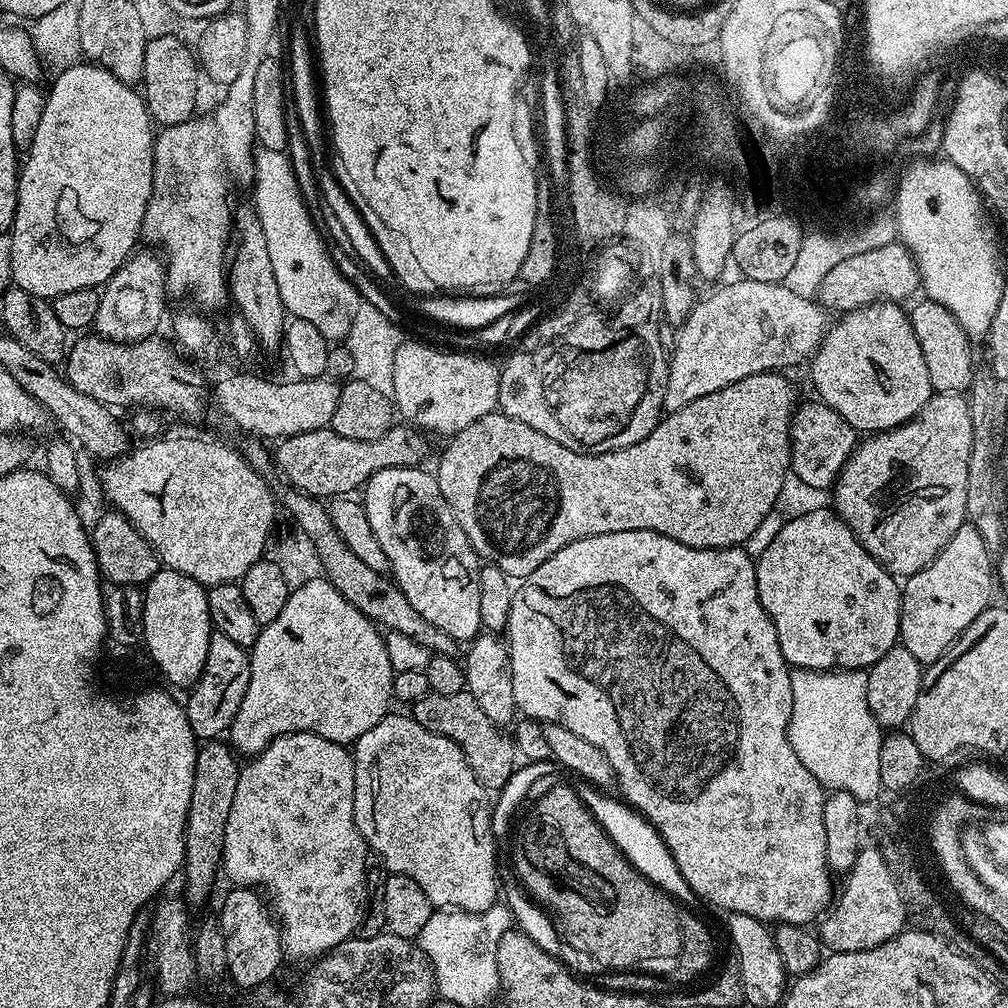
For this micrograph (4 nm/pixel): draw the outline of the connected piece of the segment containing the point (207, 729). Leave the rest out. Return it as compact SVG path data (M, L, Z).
M213 631L206 653L205 668L187 693L188 700L184 704L184 713L190 722L190 730L194 730L197 741L215 741L223 737L232 726L232 720L242 706L242 698L246 698L246 686L250 686L249 653L238 642L230 642L226 634Z

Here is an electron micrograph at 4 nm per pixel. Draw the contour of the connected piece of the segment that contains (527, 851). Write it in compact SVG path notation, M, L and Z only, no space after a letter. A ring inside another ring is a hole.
M558 782L552 784L552 788L538 798L531 805L532 813L524 820L524 825L519 825L518 831L514 836L514 860L516 856L516 872L519 883L551 915L554 917L555 923L558 925L559 931L562 933L563 939L569 944L572 943L574 947L580 952L585 952L592 960L597 960L605 970L636 970L650 960L668 960L668 962L675 961L680 954L680 947L682 946L682 934L680 933L680 912L675 900L672 899L668 893L663 892L662 889L651 884L649 880L642 873L633 866L630 861L622 855L618 850L618 846L608 835L606 830L602 830L602 826L592 817L592 812L587 806L580 801L579 791L575 787L567 788L564 784Z

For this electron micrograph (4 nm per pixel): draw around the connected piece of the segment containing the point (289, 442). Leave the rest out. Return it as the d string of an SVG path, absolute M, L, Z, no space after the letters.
M404 422L393 423L392 428L382 434L382 438L374 438L370 442L342 438L342 434L329 426L322 430L310 430L306 434L283 437L275 445L274 464L278 472L280 468L287 483L307 496L335 498L363 489L378 470L421 467L428 456L428 440L429 437L420 429Z

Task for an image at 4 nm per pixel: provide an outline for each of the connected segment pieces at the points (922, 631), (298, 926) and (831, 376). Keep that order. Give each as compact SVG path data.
M966 522L925 568L903 581L899 643L918 658L920 665L934 663L993 603L992 588L994 592L994 560L988 556L978 530Z
M291 732L285 736L275 736L270 742L270 746L266 746L266 750L262 750L256 756L251 757L239 769L237 789L234 790L234 806L230 806L230 818L226 818L222 872L223 875L226 874L232 879L233 885L255 888L266 893L267 899L270 901L271 911L280 925L280 943L283 955L287 959L289 956L292 960L315 961L317 958L327 955L329 951L339 946L343 940L348 939L357 931L357 925L362 917L362 905L366 900L365 873L370 864L368 862L370 852L354 822L355 785L352 752L345 745L330 742L313 732Z
M877 302L843 313L837 319L840 321L837 324L835 321L824 333L824 341L816 347L810 361L812 384L820 395L817 396L819 403L842 414L860 434L888 432L904 424L919 414L934 391L930 374L926 374L926 358L922 358L922 346L918 346L911 315L900 308L903 307L896 302Z

